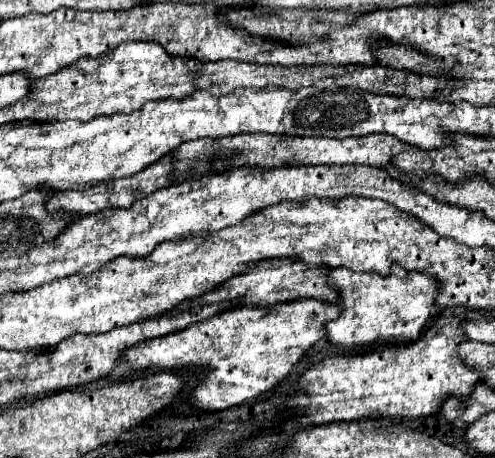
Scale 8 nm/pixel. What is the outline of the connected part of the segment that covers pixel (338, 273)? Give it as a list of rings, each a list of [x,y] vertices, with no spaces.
[[[397,265],[387,277],[381,277],[377,273],[353,273],[343,267],[331,269],[327,273],[327,283],[337,291],[335,305],[339,307],[339,317],[325,323],[325,335],[331,345],[353,347],[387,341],[415,341],[435,311],[433,299],[437,293],[437,281],[429,275],[409,273]]]

